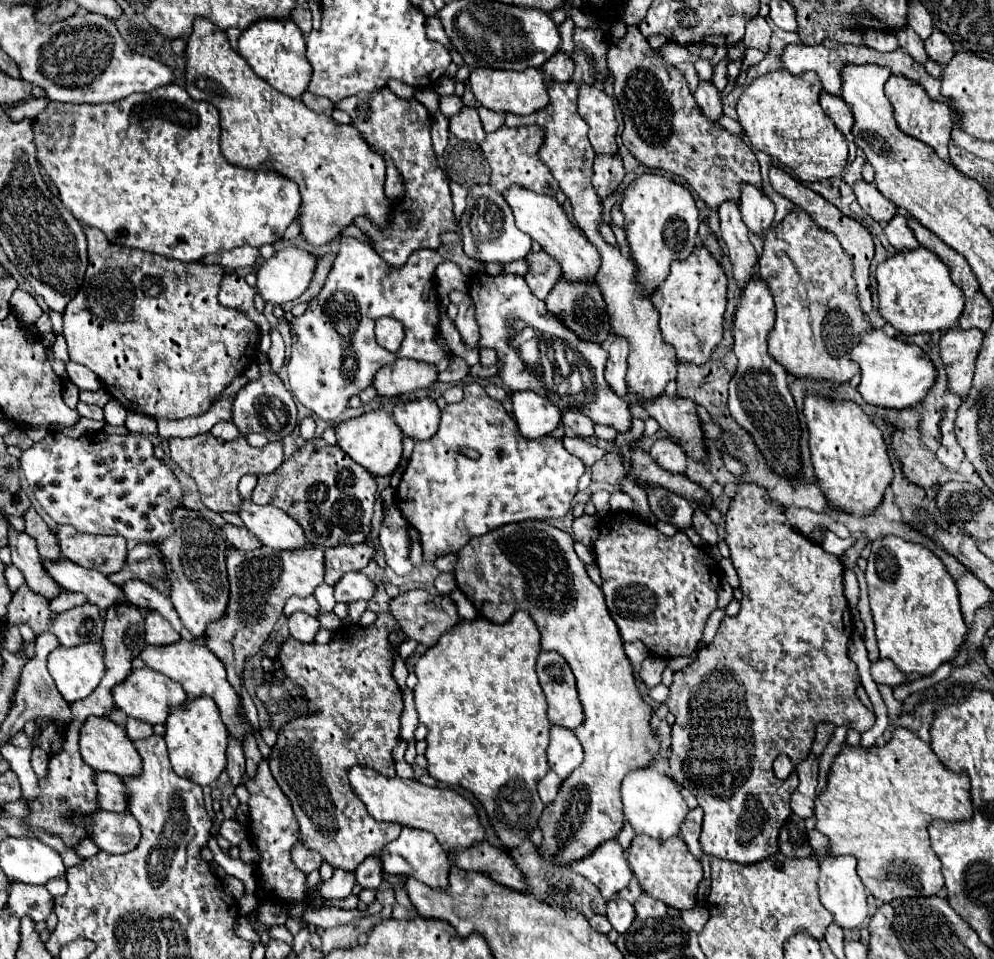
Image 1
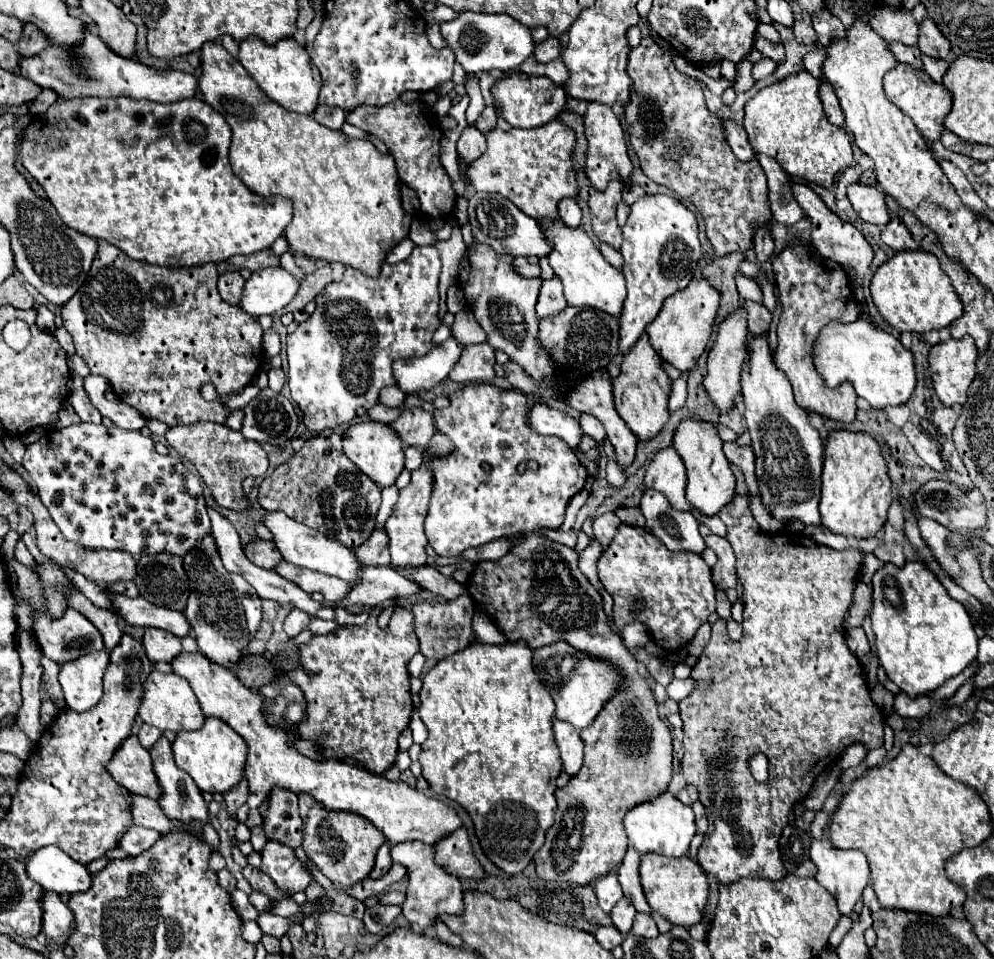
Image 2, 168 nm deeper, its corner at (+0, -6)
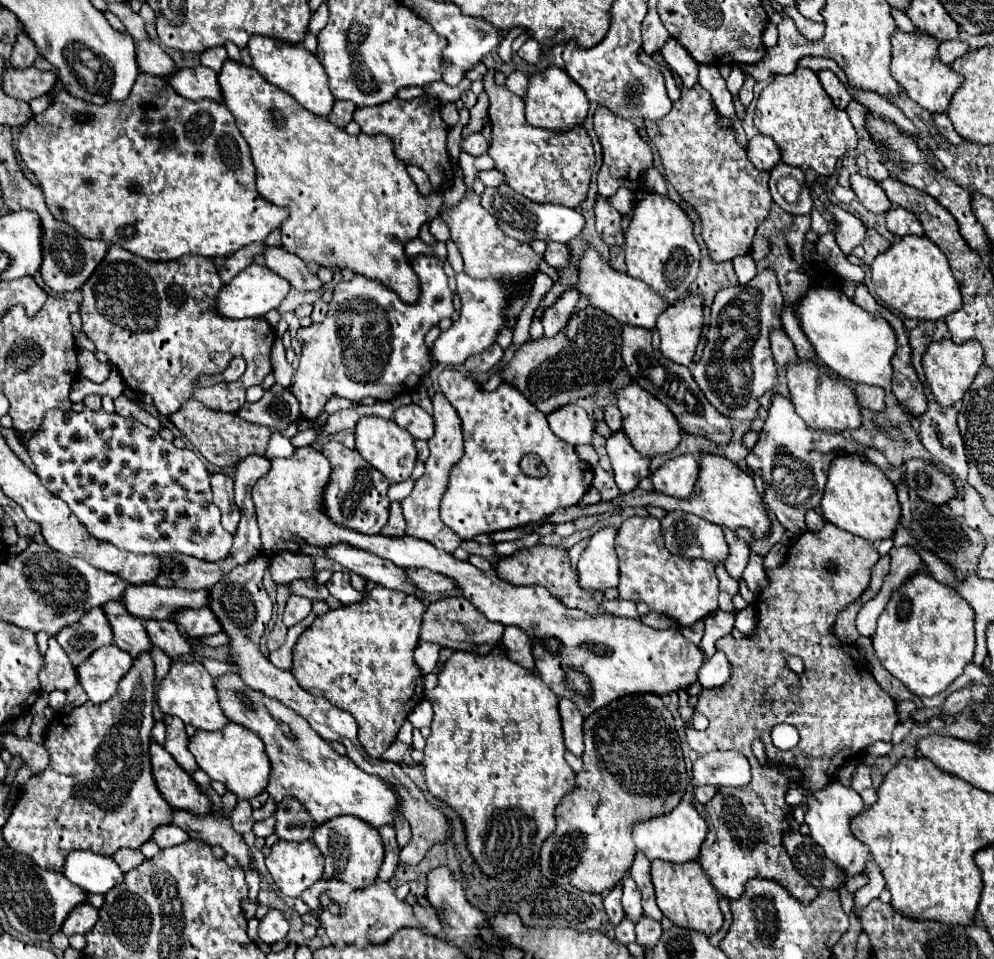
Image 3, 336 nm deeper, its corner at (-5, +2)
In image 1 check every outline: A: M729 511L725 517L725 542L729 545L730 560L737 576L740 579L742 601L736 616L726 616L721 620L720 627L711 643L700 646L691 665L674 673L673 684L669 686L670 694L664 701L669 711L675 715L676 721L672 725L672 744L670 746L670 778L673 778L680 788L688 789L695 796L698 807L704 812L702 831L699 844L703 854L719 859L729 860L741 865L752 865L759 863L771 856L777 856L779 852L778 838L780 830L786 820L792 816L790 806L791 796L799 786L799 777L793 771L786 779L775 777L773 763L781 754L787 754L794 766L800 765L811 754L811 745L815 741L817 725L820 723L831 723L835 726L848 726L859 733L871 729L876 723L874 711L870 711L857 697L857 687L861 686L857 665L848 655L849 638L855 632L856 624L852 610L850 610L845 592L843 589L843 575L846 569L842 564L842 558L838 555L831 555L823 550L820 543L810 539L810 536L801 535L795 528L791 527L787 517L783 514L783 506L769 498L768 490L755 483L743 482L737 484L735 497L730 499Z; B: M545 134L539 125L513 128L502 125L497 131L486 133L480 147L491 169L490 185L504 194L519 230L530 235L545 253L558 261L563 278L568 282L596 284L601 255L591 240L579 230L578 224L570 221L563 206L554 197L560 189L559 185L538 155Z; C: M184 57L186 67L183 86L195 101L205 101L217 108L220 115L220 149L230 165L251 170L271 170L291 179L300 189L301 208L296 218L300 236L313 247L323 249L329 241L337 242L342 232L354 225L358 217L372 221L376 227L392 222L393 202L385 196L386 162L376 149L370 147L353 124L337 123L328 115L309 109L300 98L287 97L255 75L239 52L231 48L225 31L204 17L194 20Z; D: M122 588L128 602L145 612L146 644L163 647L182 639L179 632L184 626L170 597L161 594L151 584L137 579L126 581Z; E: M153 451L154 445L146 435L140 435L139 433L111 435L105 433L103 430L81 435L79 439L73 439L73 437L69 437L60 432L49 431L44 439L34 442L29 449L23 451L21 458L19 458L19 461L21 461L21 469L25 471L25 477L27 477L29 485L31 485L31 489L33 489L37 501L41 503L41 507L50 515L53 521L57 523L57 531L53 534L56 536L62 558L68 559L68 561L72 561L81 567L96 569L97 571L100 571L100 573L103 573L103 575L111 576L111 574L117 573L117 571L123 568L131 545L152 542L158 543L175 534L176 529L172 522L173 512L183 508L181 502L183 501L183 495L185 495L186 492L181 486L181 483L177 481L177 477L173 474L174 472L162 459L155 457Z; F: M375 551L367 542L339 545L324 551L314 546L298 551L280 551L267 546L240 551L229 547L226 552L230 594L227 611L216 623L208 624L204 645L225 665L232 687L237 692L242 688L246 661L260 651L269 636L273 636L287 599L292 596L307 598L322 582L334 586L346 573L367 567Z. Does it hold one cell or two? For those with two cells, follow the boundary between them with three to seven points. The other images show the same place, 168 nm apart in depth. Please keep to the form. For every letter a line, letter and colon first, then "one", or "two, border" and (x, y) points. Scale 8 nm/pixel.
A: one
B: two, border (504, 194), (513, 184), (517, 184), (529, 190), (549, 194), (553, 197)
C: one
D: two, border (144, 611), (148, 609), (156, 610), (178, 632)
E: two, border (57, 524), (71, 524), (81, 532), (92, 534), (118, 534), (129, 546)
F: two, border (323, 551), (324, 566), (324, 581)

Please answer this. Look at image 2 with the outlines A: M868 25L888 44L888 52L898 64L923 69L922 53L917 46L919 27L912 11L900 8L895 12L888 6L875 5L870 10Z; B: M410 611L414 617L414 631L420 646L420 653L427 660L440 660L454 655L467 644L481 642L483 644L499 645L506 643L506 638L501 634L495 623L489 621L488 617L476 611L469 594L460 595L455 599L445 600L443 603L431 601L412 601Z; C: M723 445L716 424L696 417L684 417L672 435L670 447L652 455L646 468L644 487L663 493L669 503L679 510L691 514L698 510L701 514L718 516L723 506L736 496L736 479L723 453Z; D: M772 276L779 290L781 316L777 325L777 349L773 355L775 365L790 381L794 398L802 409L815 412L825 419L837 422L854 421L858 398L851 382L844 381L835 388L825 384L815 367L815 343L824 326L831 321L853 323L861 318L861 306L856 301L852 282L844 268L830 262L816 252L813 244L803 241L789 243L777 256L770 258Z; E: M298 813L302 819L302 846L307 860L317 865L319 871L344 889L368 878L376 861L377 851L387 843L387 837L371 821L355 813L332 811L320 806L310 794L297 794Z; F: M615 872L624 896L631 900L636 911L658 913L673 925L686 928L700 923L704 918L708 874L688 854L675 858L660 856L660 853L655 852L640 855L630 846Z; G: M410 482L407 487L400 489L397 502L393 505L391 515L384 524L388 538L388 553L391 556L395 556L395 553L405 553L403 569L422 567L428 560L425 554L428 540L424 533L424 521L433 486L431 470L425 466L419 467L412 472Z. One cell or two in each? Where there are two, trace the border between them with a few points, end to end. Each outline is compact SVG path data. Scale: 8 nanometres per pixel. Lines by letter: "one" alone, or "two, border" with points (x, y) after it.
A: two, border (887, 43), (898, 41), (909, 46), (916, 46)
B: two, border (476, 611), (471, 617), (471, 630), (476, 641)
C: two, border (671, 444), (680, 457), (685, 469), (685, 499), (695, 510)
D: one
E: one
F: two, border (642, 855), (639, 858), (638, 877), (646, 903), (652, 911)
G: one

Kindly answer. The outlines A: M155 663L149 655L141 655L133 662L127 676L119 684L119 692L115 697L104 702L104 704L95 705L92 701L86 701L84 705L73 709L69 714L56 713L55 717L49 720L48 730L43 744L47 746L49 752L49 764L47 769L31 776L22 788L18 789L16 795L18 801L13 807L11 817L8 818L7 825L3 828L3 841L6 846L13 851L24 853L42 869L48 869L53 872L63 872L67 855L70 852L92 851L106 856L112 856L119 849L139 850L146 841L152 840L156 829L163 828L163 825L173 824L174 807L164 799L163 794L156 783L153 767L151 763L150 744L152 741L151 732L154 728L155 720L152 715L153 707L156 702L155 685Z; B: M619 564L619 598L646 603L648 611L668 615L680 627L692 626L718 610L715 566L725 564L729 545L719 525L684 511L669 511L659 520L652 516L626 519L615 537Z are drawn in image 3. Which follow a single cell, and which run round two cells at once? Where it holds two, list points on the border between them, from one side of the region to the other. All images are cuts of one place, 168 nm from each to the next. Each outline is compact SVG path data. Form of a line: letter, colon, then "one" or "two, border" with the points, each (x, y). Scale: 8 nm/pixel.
A: one
B: two, border (661, 520), (660, 535), (670, 553), (686, 559), (708, 560), (715, 565)

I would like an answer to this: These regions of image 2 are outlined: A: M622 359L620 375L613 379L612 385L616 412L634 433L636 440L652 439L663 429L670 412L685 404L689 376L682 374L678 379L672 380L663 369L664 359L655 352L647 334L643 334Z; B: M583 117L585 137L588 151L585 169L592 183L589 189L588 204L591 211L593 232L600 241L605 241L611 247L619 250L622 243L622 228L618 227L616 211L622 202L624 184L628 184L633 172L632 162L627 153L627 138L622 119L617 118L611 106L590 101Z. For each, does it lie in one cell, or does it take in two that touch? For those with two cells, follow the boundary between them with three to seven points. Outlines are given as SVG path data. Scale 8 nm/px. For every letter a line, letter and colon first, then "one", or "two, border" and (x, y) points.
A: two, border (672, 380), (667, 401), (667, 408), (670, 411)
B: two, border (623, 184), (613, 179), (603, 189), (592, 186)

